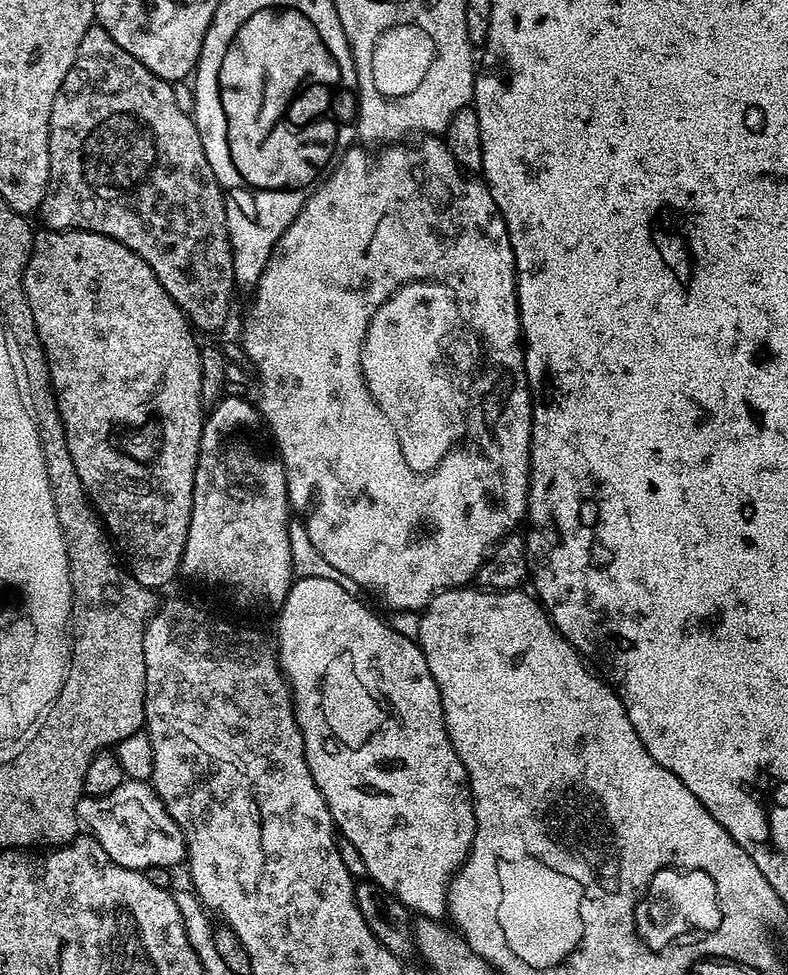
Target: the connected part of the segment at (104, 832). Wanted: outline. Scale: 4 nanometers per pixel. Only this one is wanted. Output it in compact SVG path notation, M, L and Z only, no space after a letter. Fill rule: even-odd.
M125 779L124 784L118 786L118 790L105 796L83 795L76 807L76 815L81 825L100 843L102 850L106 850L106 854L110 854L110 858L114 862L118 862L118 866L137 870L154 868L172 870L175 869L175 864L183 865L185 863L188 851L182 830L178 826L178 822L174 822L174 818L170 818L162 798L158 798L151 783Z

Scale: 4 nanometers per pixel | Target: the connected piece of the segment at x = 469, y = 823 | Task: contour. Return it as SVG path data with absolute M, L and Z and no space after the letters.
M302 577L293 583L284 603L278 609L280 625L276 628L276 636L274 635L274 647L278 653L280 669L284 671L288 687L292 690L296 721L300 733L304 736L306 766L310 766L310 774L314 774L314 782L322 798L326 798L326 806L330 810L339 835L345 841L348 839L352 843L353 850L360 855L360 860L368 871L365 872L367 879L382 886L384 892L389 892L395 900L402 902L409 913L420 918L440 920L448 911L448 884L470 854L476 833L468 775L464 773L462 762L448 737L440 691L426 666L426 658L419 643L403 637L387 619L384 621L382 617L375 616L358 597L351 596L352 594L349 589L344 588L338 581L331 581L330 578Z

